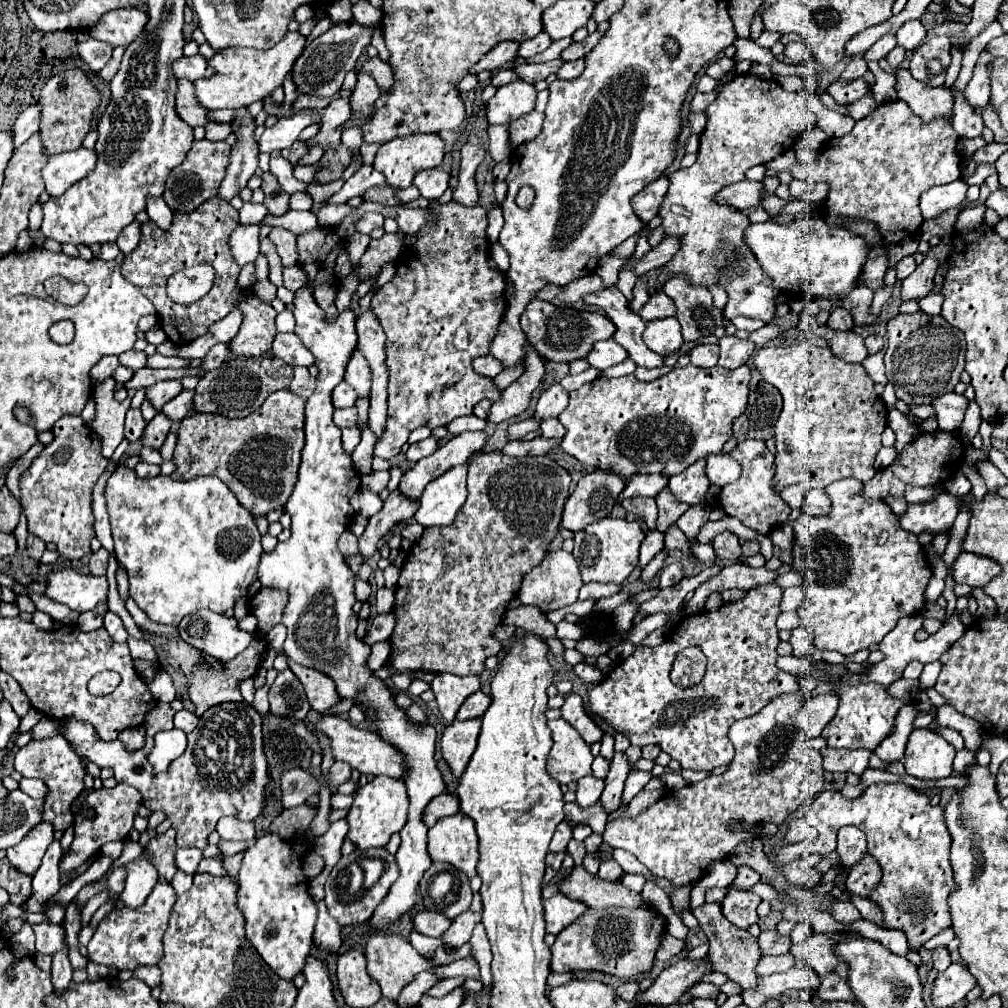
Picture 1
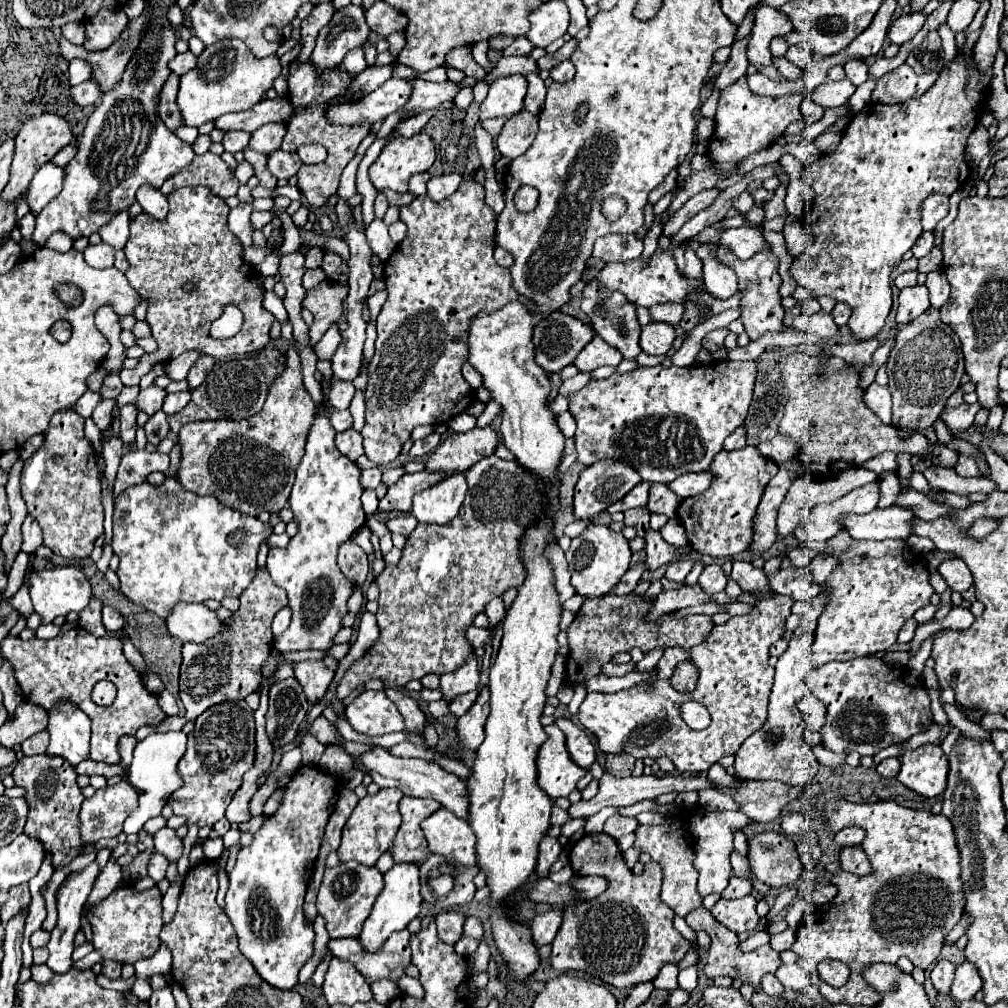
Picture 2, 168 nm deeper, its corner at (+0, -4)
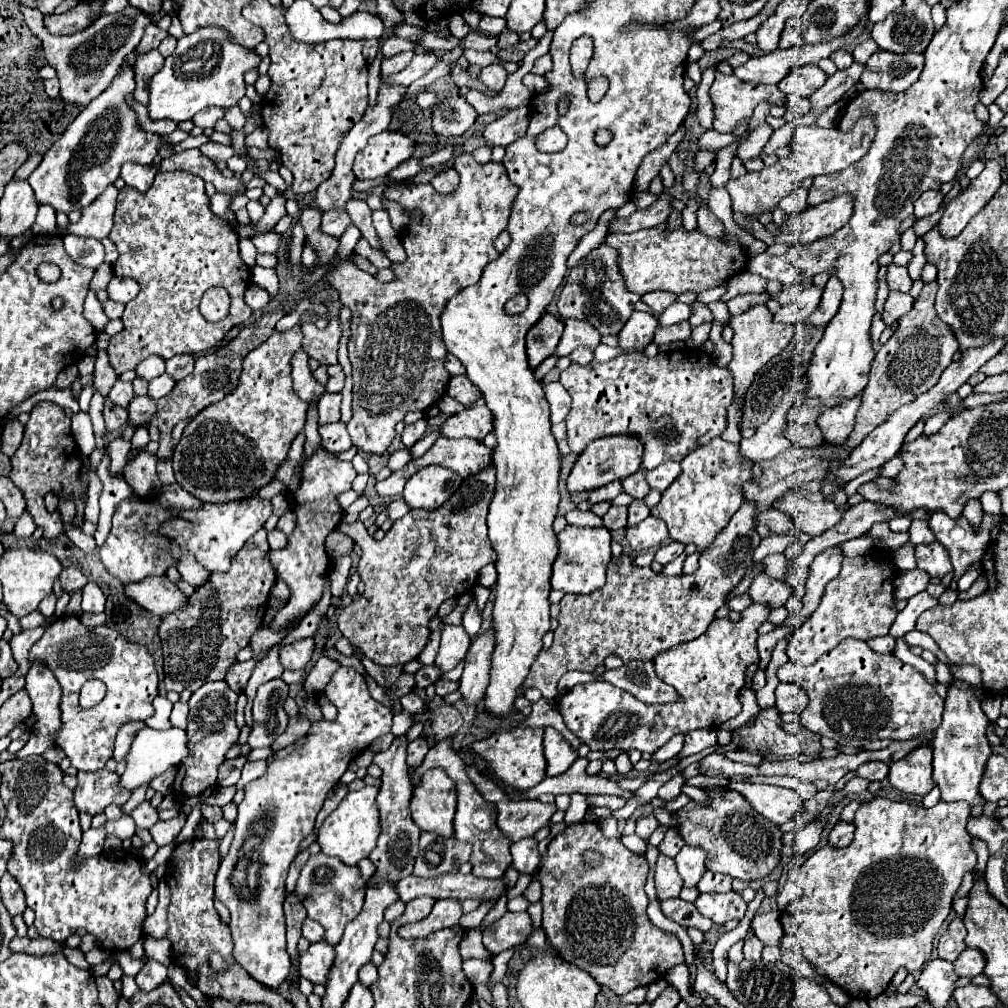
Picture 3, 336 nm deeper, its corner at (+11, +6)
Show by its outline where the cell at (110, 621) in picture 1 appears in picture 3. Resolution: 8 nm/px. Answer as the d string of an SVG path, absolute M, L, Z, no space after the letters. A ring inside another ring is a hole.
M89 582L83 588L81 608L83 608L83 612L93 612L93 614L99 614L99 612L105 610L105 594L101 592L101 588L97 584Z

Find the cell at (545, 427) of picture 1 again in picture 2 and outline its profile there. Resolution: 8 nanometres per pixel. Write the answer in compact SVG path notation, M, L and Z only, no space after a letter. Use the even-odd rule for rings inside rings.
M566 410L566 412L562 412L562 414L558 416L558 426L560 426L560 430L562 430L562 434L564 434L566 438L572 438L572 436L574 436L574 430L576 430L576 420L574 420L574 416Z

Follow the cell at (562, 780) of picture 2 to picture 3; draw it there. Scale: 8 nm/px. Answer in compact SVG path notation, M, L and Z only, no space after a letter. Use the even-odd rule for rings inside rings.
M515 728L511 732L499 732L481 742L473 742L471 746L467 746L467 750L483 756L505 786L525 790L537 786L547 776L547 760L543 754L543 728Z

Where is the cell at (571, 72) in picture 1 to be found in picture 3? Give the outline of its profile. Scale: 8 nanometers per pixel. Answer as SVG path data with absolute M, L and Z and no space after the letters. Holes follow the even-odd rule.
M545 54L545 56L541 56L541 58L535 60L535 66L533 66L531 72L543 76L543 74L547 74L547 72L551 70L551 66L553 66L553 62L551 62L551 54Z

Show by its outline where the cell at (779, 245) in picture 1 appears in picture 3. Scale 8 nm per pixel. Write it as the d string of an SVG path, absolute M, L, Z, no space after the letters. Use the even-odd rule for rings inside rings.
M707 208L697 210L697 224L699 224L699 230L703 230L703 234L707 234L709 238L713 238L713 240L725 238L723 222L713 212L709 212Z

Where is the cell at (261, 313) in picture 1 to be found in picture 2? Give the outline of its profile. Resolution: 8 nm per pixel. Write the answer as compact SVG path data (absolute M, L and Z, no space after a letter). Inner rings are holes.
M186 186L186 188L178 188L172 194L168 194L168 204L170 204L170 210L168 210L166 220L154 220L146 212L132 218L130 238L124 246L124 254L130 262L126 278L134 290L138 290L144 298L148 298L146 322L152 330L154 340L158 342L158 350L152 354L144 354L138 360L136 368L120 372L120 380L124 386L138 384L140 378L144 374L148 374L154 364L168 362L188 350L198 350L200 354L208 354L212 358L226 358L226 356L246 356L250 352L258 352L264 346L268 346L268 342L270 342L270 326L274 322L274 316L268 310L264 310L264 306L262 306L258 270L252 264L244 262L242 244L228 230L226 218L228 218L230 208L226 206L226 202L206 186ZM186 284L192 284L194 290L186 292L184 290ZM224 304L236 304L242 310L244 328L228 340L212 340L209 334L210 326L222 314Z

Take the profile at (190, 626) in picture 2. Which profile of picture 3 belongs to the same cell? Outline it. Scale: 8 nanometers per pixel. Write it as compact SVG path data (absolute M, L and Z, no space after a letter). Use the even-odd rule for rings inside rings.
M145 578L139 584L127 584L125 590L139 606L161 618L187 608L187 596L167 578Z

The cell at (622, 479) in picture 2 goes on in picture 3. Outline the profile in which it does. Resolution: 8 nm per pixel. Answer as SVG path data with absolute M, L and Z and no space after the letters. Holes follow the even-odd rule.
M611 436L611 438L599 438L595 442L591 442L577 458L569 480L567 480L567 488L571 494L575 492L589 492L595 488L601 488L613 480L621 480L631 476L633 472L637 472L641 468L641 450L639 450L639 442L635 442L635 438L623 438L623 436Z

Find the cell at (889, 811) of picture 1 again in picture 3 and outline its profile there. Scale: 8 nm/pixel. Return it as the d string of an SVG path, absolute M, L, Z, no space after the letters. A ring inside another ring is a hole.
M877 796L877 798L871 798L867 802L861 802L861 806L855 814L855 838L847 848L838 850L826 845L814 852L803 866L799 866L799 870L792 868L788 871L788 880L797 882L803 888L803 896L797 898L795 902L791 902L783 910L781 926L787 934L793 934L793 936L799 938L801 952L803 952L805 960L815 966L815 974L825 974L833 984L837 984L841 990L845 990L853 998L871 1000L877 994L883 994L883 990L891 984L891 978L897 972L897 968L905 966L909 972L923 968L923 964L931 956L933 938L939 932L943 920L951 912L951 902L953 902L955 890L959 888L963 876L967 872L971 872L975 868L975 862L977 862L977 856L971 850L971 838L967 834L969 816L971 816L971 808L967 806L967 802L943 802L943 800L939 800L933 808L923 808L923 806L913 806L913 804L907 804L907 802L893 802L889 798Z

